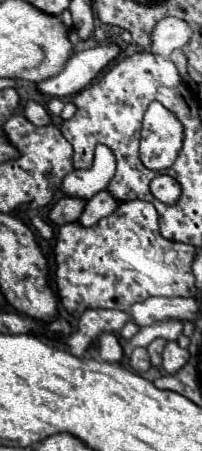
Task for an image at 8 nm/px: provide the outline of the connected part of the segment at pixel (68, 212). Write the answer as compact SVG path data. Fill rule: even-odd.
M61 198L49 212L49 220L57 226L63 226L63 222L75 222L85 206L85 200L81 198Z

